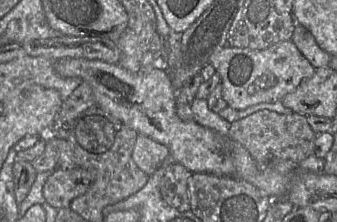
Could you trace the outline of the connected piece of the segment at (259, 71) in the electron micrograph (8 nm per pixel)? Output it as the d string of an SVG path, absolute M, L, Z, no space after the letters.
M292 40L262 50L226 45L210 56L209 64L221 77L222 93L228 106L237 110L259 103L282 101L286 94L292 92L303 80L312 77L316 71Z

